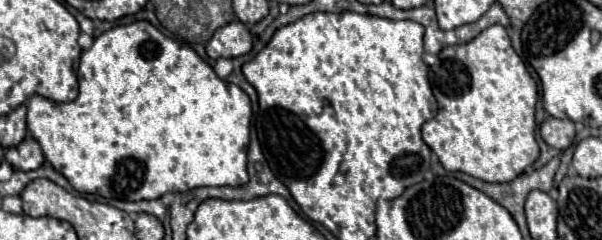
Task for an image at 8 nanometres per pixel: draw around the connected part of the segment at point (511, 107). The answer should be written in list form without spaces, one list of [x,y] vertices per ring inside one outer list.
[[[499,24],[489,26],[467,44],[447,46],[439,52],[441,66],[447,70],[445,80],[437,80],[439,112],[433,120],[423,124],[425,144],[439,156],[445,170],[465,172],[483,182],[509,182],[523,174],[539,158],[539,144],[535,140],[535,104],[537,82],[527,72],[523,60],[511,46],[507,30]]]

